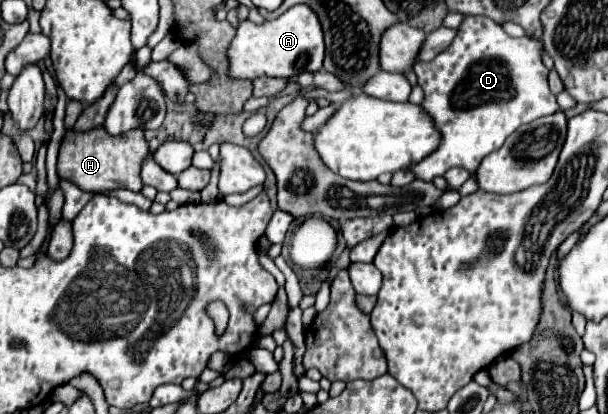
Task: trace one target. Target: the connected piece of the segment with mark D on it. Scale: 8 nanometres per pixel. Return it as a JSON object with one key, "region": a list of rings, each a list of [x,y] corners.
{"region":[[[465,16],[453,44],[443,54],[439,54],[431,62],[417,62],[413,70],[425,92],[423,108],[433,116],[437,128],[443,134],[443,140],[433,154],[429,154],[425,160],[411,166],[415,176],[425,182],[431,182],[433,178],[443,176],[449,168],[455,168],[455,166],[475,174],[481,160],[487,154],[501,148],[513,130],[541,116],[557,112],[559,106],[555,96],[549,92],[549,84],[547,84],[549,70],[545,68],[541,54],[543,54],[541,40],[535,40],[529,36],[511,38],[503,32],[501,24],[485,16]]]}

